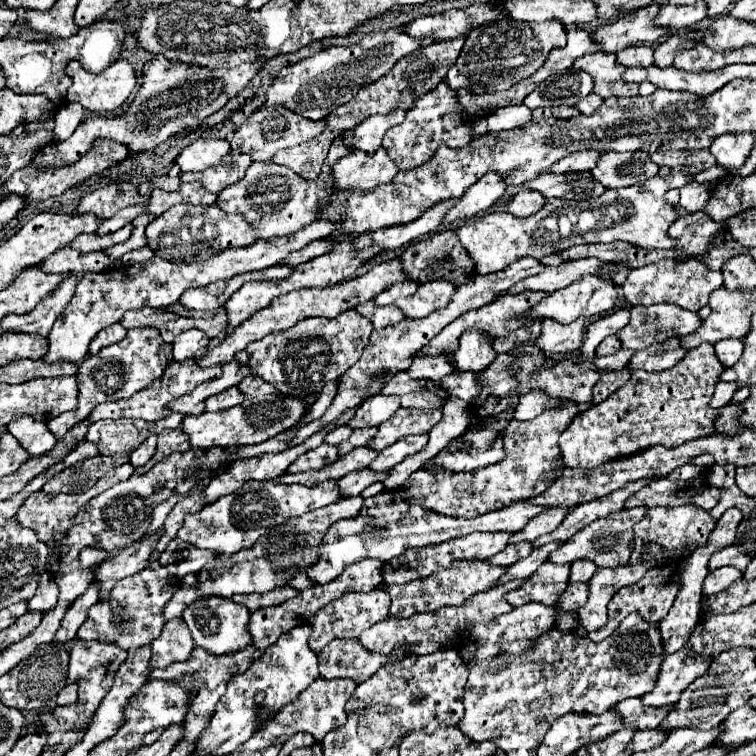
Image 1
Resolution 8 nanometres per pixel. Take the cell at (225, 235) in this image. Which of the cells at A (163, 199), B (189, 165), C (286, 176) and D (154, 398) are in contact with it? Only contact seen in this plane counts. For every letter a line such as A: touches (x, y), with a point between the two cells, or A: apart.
A: touches (167, 209)
B: apart
C: touches (239, 214)
D: apart

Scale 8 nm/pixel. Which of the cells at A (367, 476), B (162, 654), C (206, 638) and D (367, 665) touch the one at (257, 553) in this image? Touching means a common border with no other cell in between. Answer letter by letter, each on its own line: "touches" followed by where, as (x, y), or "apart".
A: touches (351, 495)
B: touches (173, 618)
C: touches (202, 598)
D: apart

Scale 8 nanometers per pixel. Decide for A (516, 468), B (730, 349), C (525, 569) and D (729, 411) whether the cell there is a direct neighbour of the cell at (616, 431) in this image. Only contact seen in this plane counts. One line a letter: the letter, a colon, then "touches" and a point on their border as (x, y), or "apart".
A: touches (560, 436)
B: touches (718, 357)
C: apart
D: touches (713, 421)

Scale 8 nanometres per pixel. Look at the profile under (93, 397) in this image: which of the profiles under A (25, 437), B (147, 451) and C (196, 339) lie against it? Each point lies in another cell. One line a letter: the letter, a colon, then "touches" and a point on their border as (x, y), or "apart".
A: touches (51, 432)
B: apart
C: touches (171, 352)

